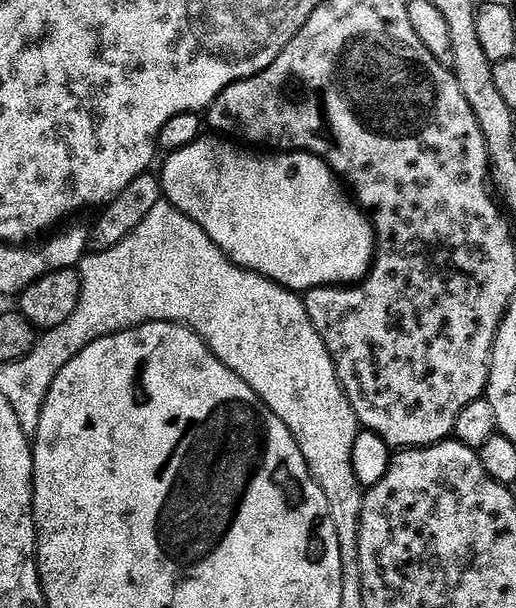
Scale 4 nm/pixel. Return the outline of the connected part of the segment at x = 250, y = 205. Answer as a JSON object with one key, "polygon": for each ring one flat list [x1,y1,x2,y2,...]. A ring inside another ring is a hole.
{"polygon":[[201,136,200,140,182,147,177,153,167,154,166,160,168,162,164,165,164,174,159,174,158,180,168,204,185,213,190,219,197,221,206,231,206,235,210,235,212,242,235,265,240,266,242,269,250,269,253,273,261,273,262,276,268,277,272,281,277,281,285,289,307,291,321,287,347,287,353,283,359,283,367,277,376,252,376,234,372,231,372,222,359,204,355,200,350,199,345,186,341,184,336,174,332,172,332,168,324,157,316,157,313,153,302,153,299,151,253,151,248,147,239,149,238,146,231,145,231,143,236,144,231,140,221,139,219,136,216,137]]}

